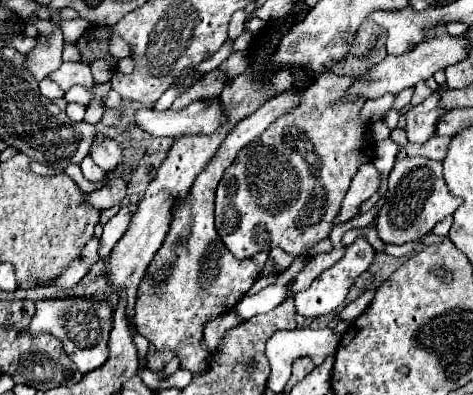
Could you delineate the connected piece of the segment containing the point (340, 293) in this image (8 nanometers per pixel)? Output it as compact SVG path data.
M359 236L353 244L345 246L345 254L343 254L343 258L341 258L337 264L333 264L329 270L321 272L321 274L313 280L313 284L311 284L309 290L295 294L297 314L301 314L301 316L305 316L305 318L319 318L319 316L323 316L323 314L333 312L337 306L341 306L343 300L347 298L347 292L349 292L351 284L355 282L355 278L357 278L359 274L363 274L363 272L371 266L373 256L375 256L375 250L373 250L373 246L367 242L365 236Z

